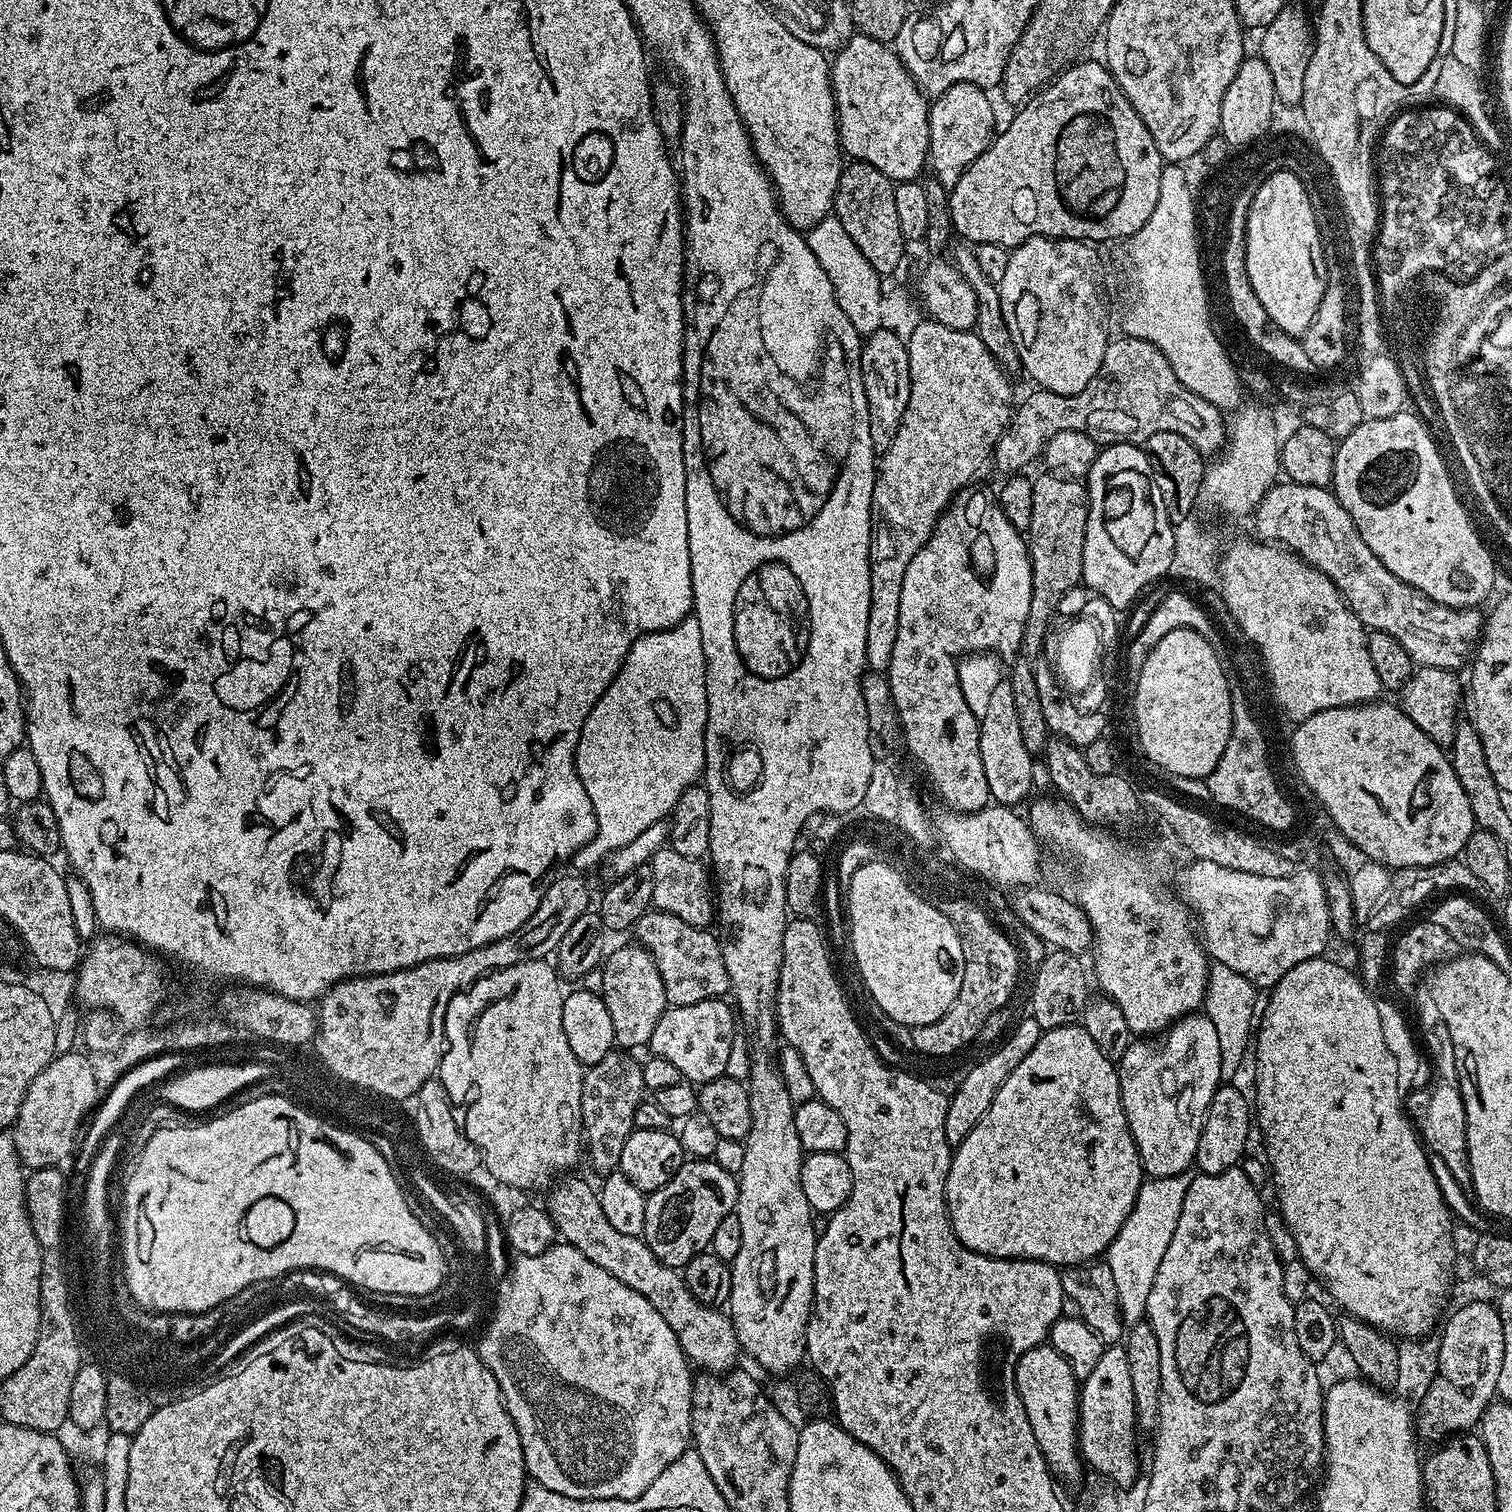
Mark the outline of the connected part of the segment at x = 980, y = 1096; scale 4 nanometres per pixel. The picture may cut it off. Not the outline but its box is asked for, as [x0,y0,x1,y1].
[946,1020,1042,1150]

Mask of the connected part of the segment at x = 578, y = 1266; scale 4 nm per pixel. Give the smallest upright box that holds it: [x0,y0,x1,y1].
[478,1242,694,1500]

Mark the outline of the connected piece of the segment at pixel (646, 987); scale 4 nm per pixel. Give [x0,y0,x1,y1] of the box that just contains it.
[598,942,669,1050]

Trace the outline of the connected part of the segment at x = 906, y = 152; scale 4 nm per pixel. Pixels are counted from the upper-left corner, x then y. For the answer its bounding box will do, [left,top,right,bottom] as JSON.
[830,34,930,182]

